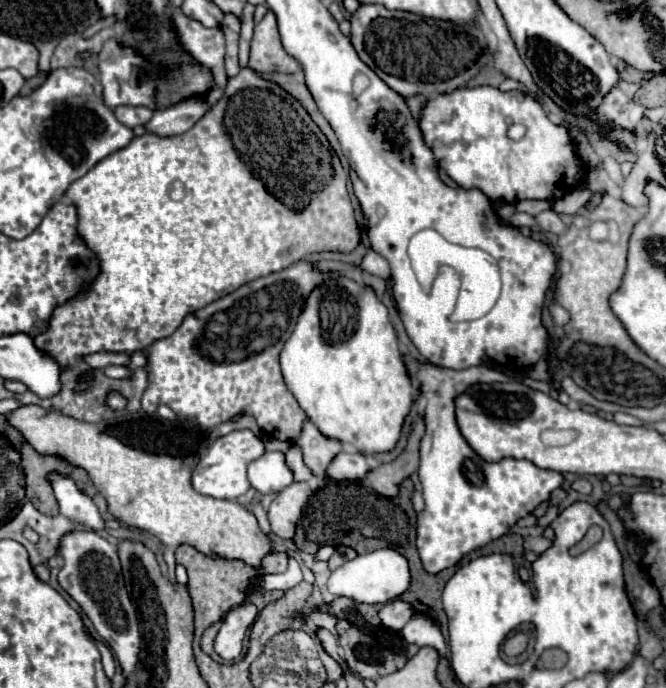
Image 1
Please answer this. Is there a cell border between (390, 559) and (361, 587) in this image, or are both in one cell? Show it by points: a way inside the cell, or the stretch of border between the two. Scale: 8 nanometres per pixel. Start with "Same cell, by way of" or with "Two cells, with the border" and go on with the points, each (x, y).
Same cell, by way of (379, 576)

